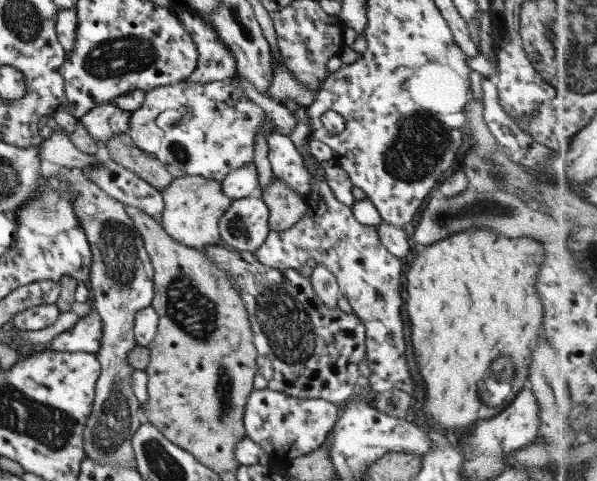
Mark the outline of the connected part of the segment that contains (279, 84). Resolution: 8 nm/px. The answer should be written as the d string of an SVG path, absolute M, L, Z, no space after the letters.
M279 62L279 66L272 65L272 77L270 86L268 87L268 97L274 101L283 101L285 97L290 97L299 106L307 107L316 97L317 89L310 89L299 83L291 74L290 71L284 66L284 63Z

